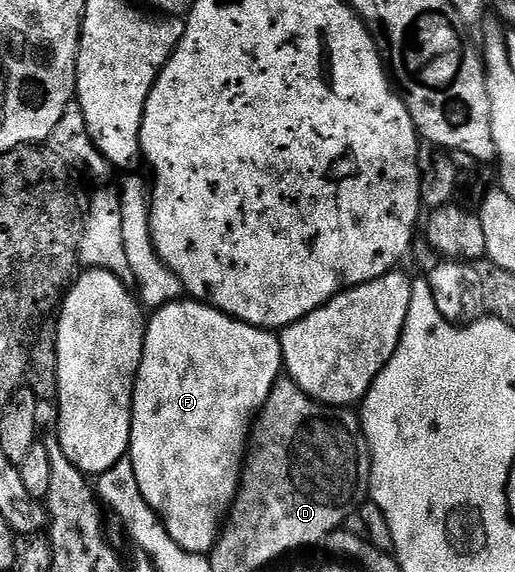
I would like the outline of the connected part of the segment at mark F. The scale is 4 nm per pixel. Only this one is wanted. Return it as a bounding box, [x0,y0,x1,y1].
[128,299,283,555]

